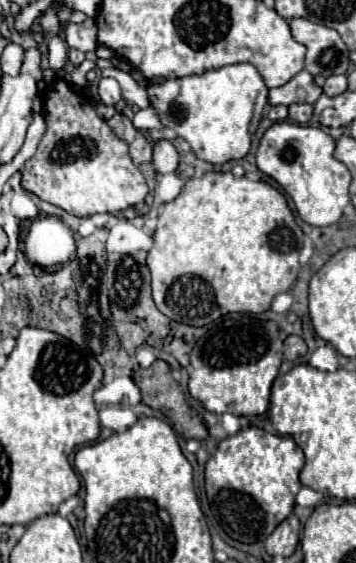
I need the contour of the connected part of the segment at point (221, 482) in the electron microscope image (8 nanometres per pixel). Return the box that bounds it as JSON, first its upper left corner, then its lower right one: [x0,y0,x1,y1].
[206,427,302,543]

